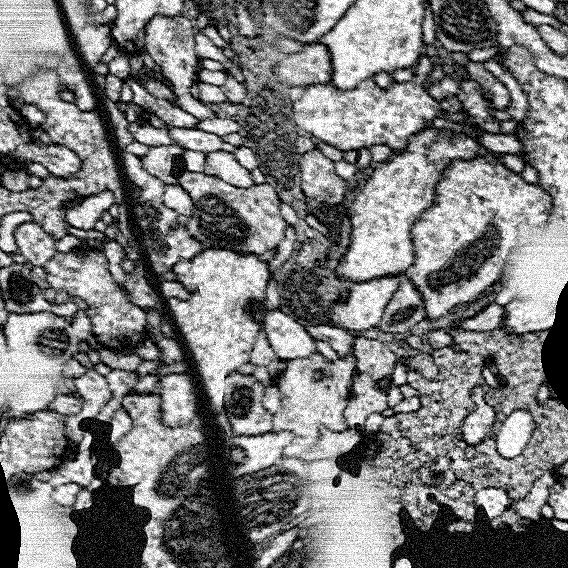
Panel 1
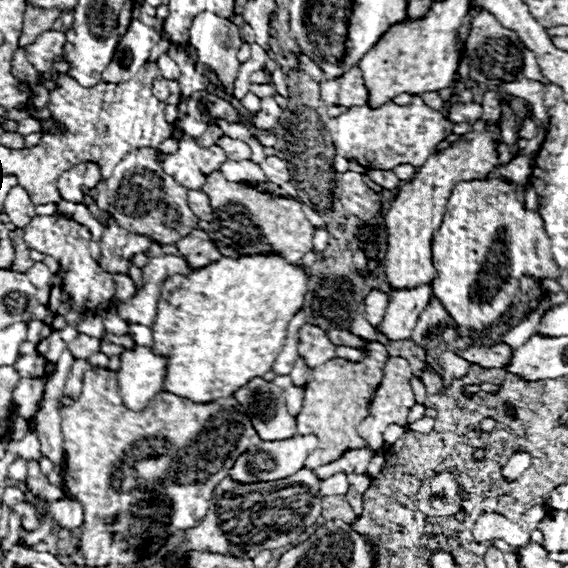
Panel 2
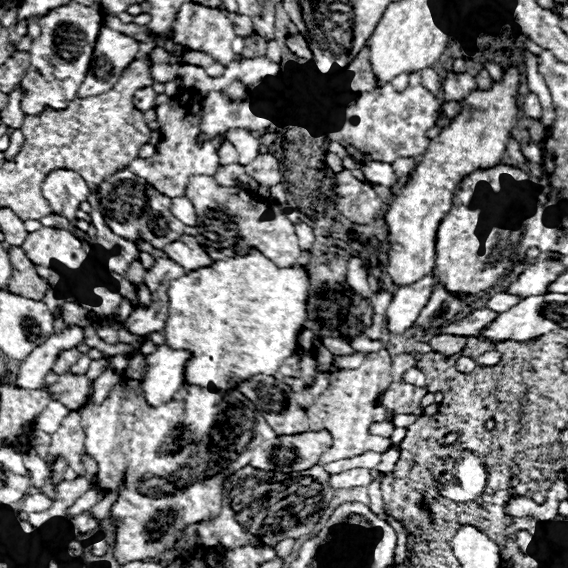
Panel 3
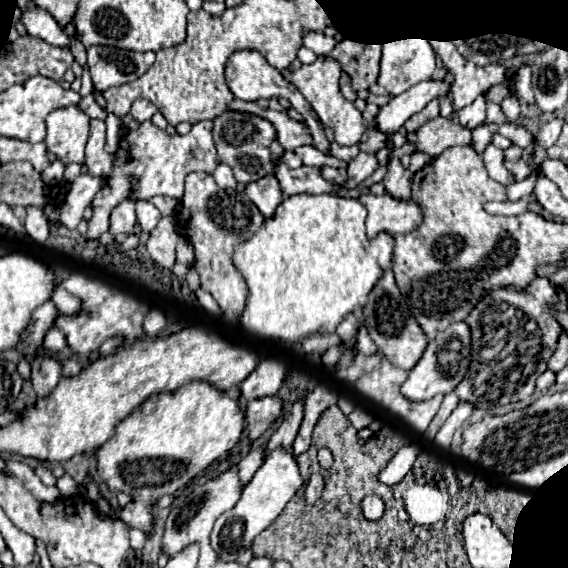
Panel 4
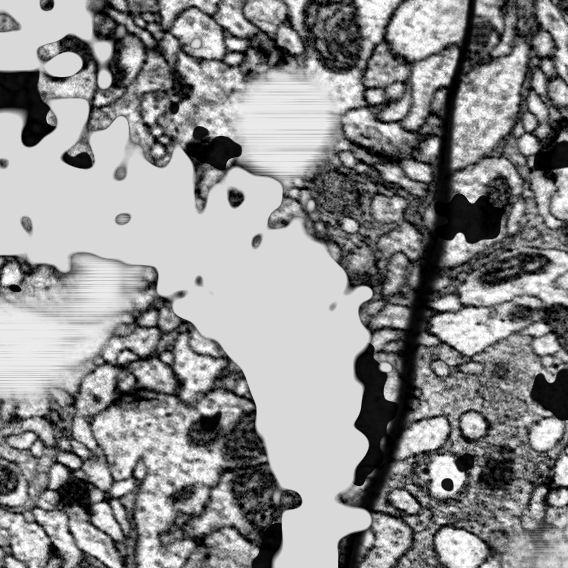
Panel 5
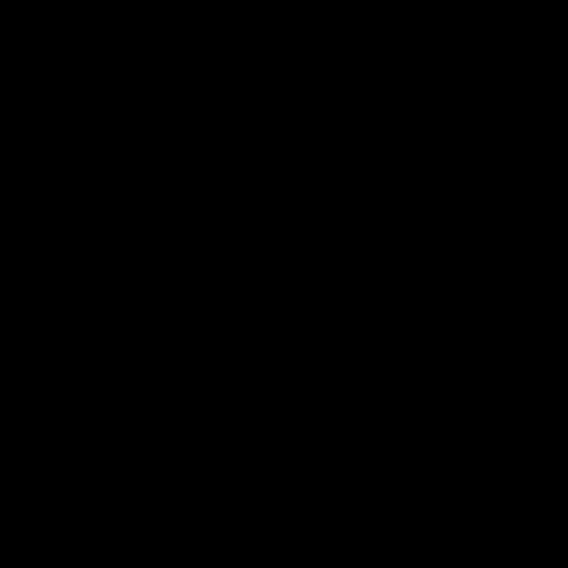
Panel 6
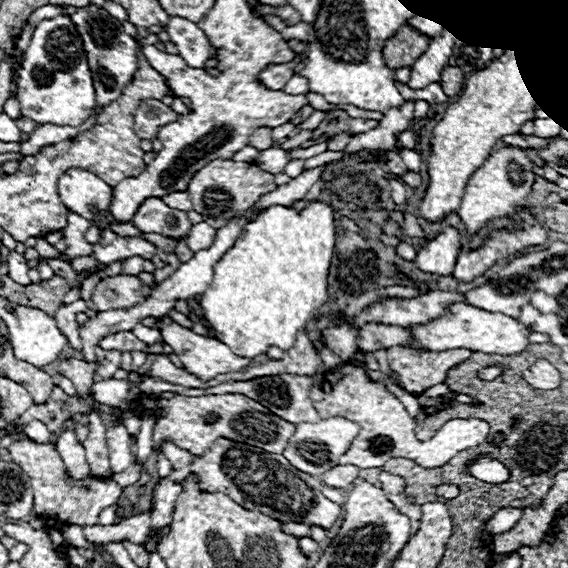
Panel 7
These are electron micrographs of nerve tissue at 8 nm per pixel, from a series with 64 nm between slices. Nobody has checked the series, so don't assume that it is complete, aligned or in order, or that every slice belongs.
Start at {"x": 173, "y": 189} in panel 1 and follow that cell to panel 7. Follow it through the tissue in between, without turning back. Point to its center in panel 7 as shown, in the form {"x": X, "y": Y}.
{"x": 180, "y": 201}

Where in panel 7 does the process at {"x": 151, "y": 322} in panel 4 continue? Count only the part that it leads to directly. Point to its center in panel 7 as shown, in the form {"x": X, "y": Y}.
{"x": 412, "y": 159}

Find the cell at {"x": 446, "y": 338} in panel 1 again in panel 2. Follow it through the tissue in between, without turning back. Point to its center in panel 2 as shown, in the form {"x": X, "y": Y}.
{"x": 454, "y": 367}

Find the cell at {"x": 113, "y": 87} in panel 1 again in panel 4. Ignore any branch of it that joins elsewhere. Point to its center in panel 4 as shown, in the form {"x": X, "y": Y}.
{"x": 143, "y": 110}

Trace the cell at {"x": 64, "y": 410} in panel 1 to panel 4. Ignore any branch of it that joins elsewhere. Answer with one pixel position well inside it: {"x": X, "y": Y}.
{"x": 439, "y": 133}

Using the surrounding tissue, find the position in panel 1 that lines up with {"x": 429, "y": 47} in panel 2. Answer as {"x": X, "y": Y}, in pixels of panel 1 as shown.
{"x": 400, "y": 16}

